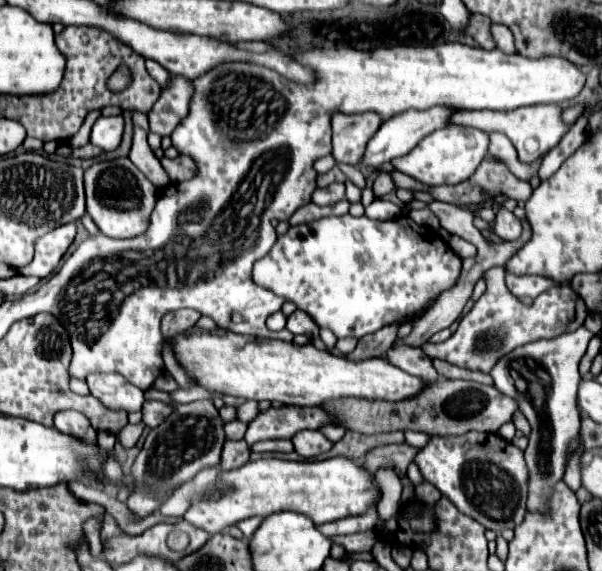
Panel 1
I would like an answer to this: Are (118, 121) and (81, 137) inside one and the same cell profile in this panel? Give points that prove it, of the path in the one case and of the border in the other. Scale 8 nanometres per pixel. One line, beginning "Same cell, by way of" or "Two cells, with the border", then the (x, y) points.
Two cells, with the border (89, 143), (92, 126), (96, 123), (96, 120), (101, 115)

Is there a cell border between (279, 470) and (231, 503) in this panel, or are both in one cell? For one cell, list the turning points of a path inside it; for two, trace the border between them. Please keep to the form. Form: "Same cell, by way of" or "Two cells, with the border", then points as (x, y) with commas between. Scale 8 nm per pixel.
Same cell, by way of (277, 476), (235, 496)

